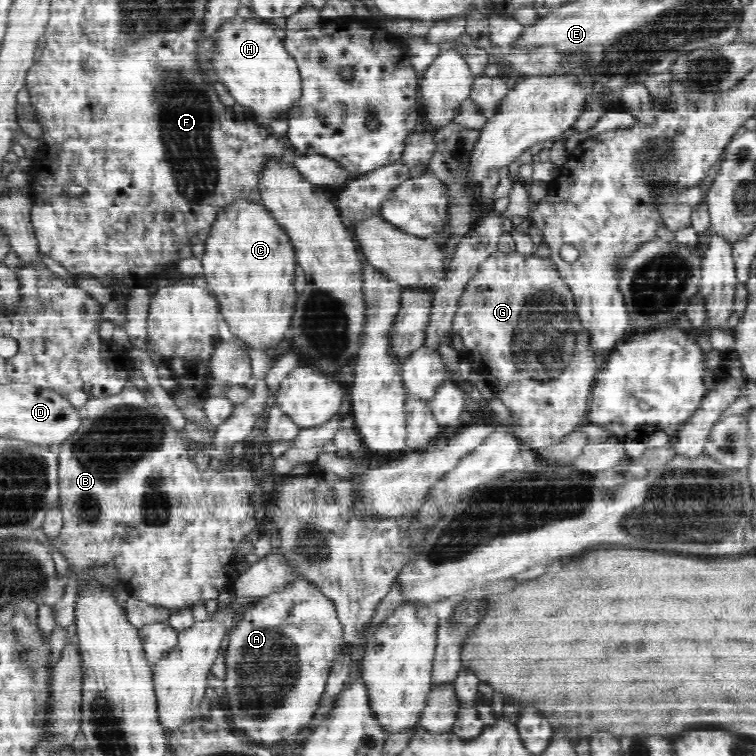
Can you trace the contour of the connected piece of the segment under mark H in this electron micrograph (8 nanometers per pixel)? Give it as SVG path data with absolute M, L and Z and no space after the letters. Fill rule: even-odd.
M236 18L223 24L219 34L216 68L220 82L230 86L236 103L250 108L254 122L268 126L272 121L286 119L301 101L304 81L298 62L276 36L276 26L258 18Z

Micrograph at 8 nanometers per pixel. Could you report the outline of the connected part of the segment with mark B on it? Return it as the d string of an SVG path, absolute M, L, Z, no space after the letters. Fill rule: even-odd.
M130 379L126 380L122 390L119 390L116 394L90 394L90 398L86 400L84 406L79 407L82 417L82 426L79 432L70 440L63 442L59 446L60 452L56 454L58 459L59 490L57 504L63 516L63 525L60 533L54 540L50 540L44 534L42 526L40 526L40 528L33 531L30 530L28 533L20 532L20 536L12 536L12 538L38 542L46 546L51 554L62 554L72 572L80 572L96 566L112 566L116 570L119 583L125 586L130 596L146 601L148 604L170 607L170 609L174 610L184 610L190 607L192 602L199 603L210 599L218 600L220 597L228 595L231 590L234 590L234 586L236 586L237 580L241 576L241 573L238 572L238 563L236 557L234 557L234 552L240 546L240 540L254 528L254 505L252 503L253 499L250 498L258 492L257 478L246 460L237 469L218 472L208 466L202 472L198 470L194 459L188 455L185 440L178 436L178 432L168 423L166 416L153 401L149 391L144 395Z

